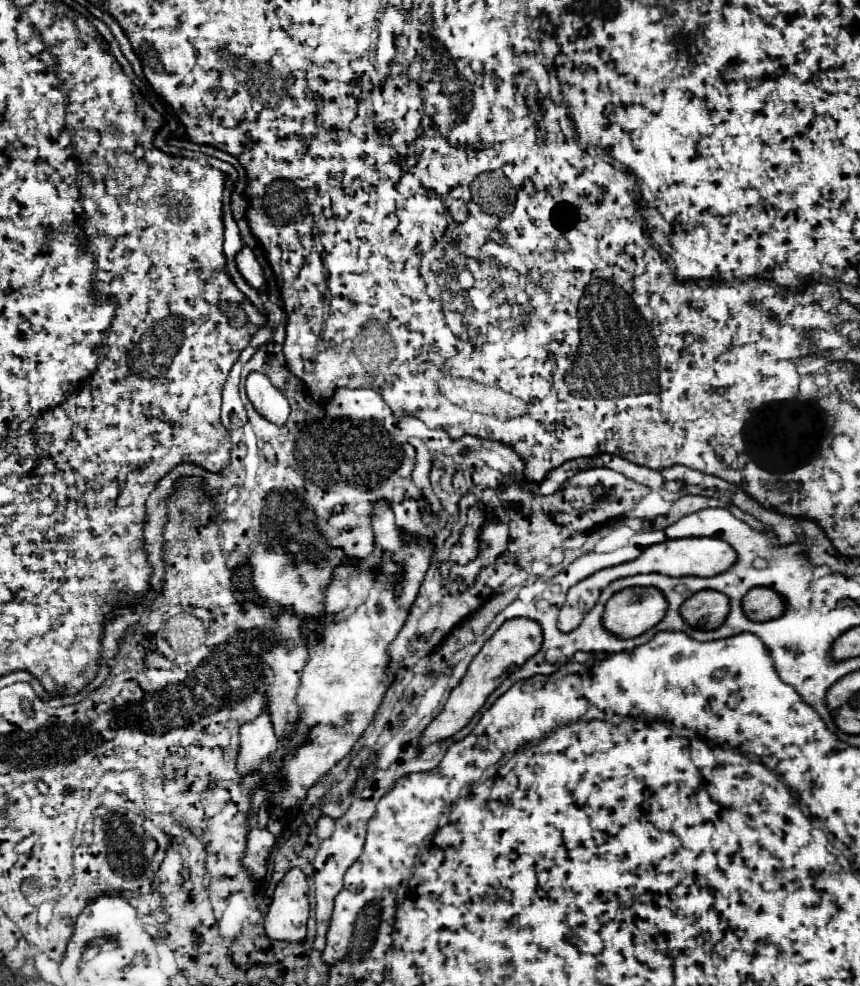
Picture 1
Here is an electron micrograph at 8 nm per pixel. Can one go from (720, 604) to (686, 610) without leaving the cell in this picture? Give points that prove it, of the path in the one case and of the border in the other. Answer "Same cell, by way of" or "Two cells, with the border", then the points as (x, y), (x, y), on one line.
Same cell, by way of (691, 613)

